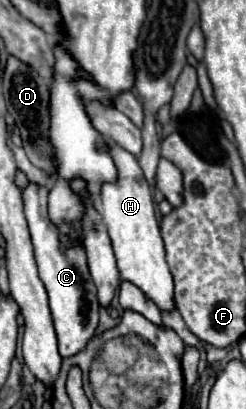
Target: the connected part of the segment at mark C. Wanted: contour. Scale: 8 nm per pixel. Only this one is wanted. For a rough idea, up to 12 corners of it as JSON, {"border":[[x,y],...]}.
{"border":[[48,187],[24,197],[60,355],[86,349],[98,299],[86,253],[60,243]]}

